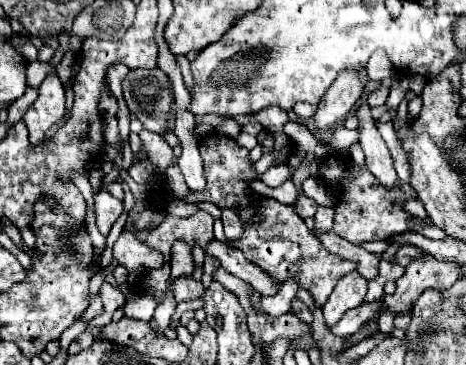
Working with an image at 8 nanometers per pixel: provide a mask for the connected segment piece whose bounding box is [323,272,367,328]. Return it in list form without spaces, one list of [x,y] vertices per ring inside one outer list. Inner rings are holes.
[[[359,272],[345,274],[337,282],[337,286],[333,288],[331,296],[327,298],[323,306],[323,316],[327,326],[329,328],[335,326],[347,310],[359,306],[365,300],[365,294],[367,294],[367,280],[361,278]]]

